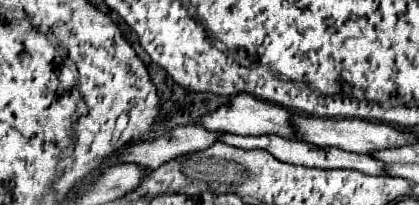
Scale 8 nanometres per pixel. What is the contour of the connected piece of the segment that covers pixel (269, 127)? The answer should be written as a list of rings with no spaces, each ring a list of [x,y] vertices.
[[[240,93],[236,97],[232,97],[232,101],[220,109],[216,109],[214,113],[202,117],[198,123],[202,127],[206,127],[208,131],[222,131],[222,133],[236,133],[236,135],[262,135],[262,133],[278,133],[282,137],[290,137],[290,139],[298,139],[298,135],[294,135],[294,125],[290,125],[290,117],[294,117],[288,109],[280,107],[280,105],[272,105],[272,103],[264,103],[262,99],[256,99],[252,95]]]

